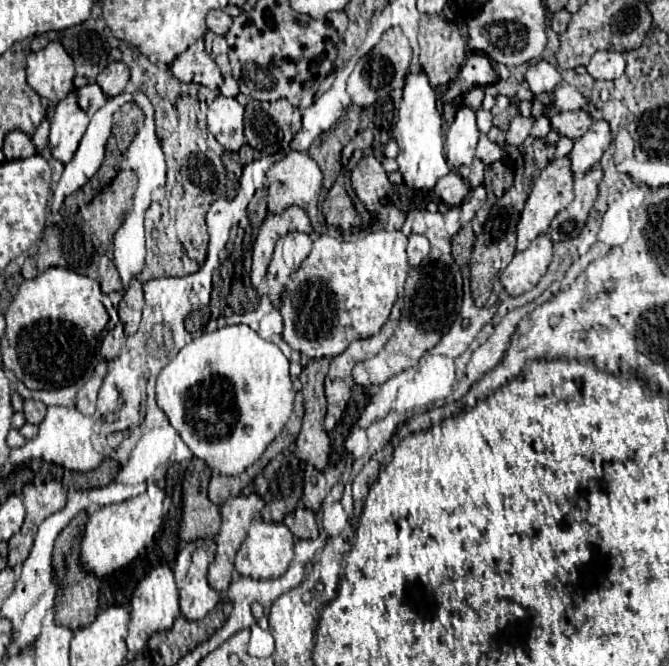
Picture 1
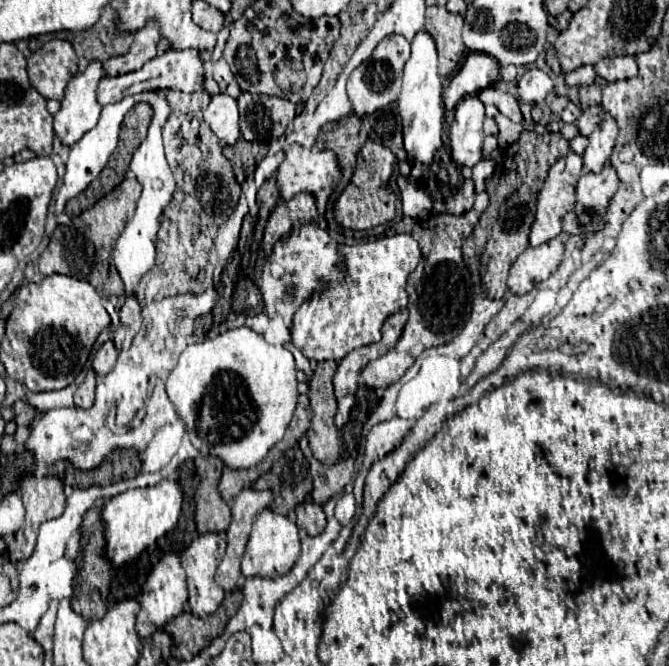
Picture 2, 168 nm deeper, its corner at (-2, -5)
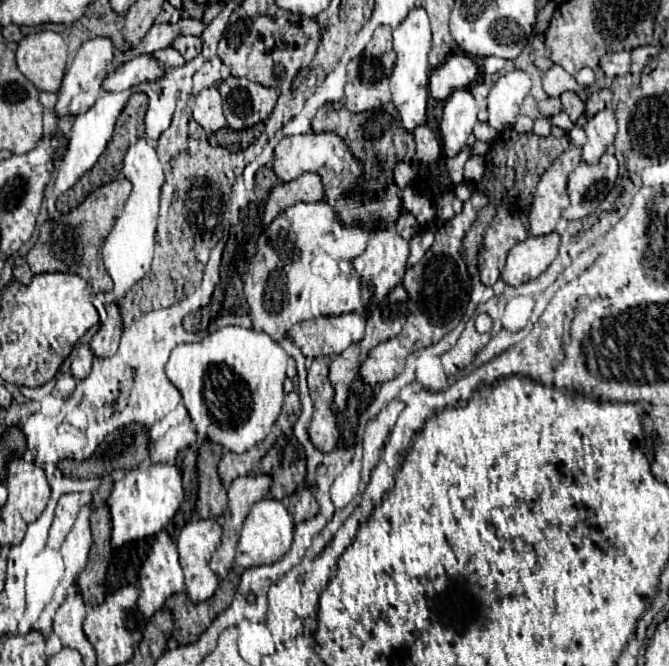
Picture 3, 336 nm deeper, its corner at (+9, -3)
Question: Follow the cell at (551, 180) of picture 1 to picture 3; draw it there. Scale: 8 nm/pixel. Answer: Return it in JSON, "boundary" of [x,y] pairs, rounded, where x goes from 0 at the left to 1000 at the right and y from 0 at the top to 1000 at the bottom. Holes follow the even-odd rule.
{"boundary":[[[851,221],[827,248],[809,263],[791,320],[791,350],[818,353],[830,347],[839,329],[839,314],[851,311],[848,266],[868,245],[868,224]]]}

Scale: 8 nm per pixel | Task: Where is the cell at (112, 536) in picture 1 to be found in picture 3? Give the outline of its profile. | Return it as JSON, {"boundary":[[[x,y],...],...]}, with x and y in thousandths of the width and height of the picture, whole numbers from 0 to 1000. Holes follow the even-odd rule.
{"boundary":[[[232,695],[220,704],[196,704],[184,719],[172,722],[172,731],[163,746],[163,764],[169,779],[166,818],[181,821],[190,812],[208,812],[247,794],[247,788],[259,779],[271,758],[274,740],[277,734],[265,698]]]}

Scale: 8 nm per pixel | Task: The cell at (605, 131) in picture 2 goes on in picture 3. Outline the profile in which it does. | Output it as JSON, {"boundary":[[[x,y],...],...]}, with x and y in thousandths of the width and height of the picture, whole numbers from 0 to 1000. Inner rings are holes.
{"boundary":[[[901,164],[880,185],[874,188],[877,215],[871,218],[871,242],[874,245],[895,245],[898,233],[907,221],[919,212],[922,203],[922,179],[913,164]]]}

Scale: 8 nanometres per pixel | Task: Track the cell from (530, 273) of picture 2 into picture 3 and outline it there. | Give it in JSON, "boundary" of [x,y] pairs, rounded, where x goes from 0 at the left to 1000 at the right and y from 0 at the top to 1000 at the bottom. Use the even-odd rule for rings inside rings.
{"boundary":[[[821,350],[812,356],[788,356],[773,365],[758,386],[758,398],[749,407],[749,419],[761,428],[779,428],[803,419],[833,386],[836,350]]]}

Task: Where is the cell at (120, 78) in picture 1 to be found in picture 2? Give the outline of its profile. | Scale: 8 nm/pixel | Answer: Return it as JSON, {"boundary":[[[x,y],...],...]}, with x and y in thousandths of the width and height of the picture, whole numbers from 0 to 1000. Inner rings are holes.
{"boundary":[[[230,32],[218,35],[215,44],[203,47],[200,65],[197,65],[197,71],[194,71],[194,77],[188,83],[167,86],[167,89],[161,89],[155,95],[155,116],[176,116],[176,113],[209,104],[218,92],[233,86],[236,62],[239,62],[236,38]]]}

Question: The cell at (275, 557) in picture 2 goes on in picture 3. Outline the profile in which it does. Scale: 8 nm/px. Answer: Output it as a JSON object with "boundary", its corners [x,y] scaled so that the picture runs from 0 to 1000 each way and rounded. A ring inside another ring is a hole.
{"boundary":[[[390,749],[375,761],[375,770],[366,779],[366,788],[360,794],[357,821],[351,833],[351,845],[363,854],[402,848],[417,842],[438,815],[438,776],[432,773],[429,761],[417,749]]]}

